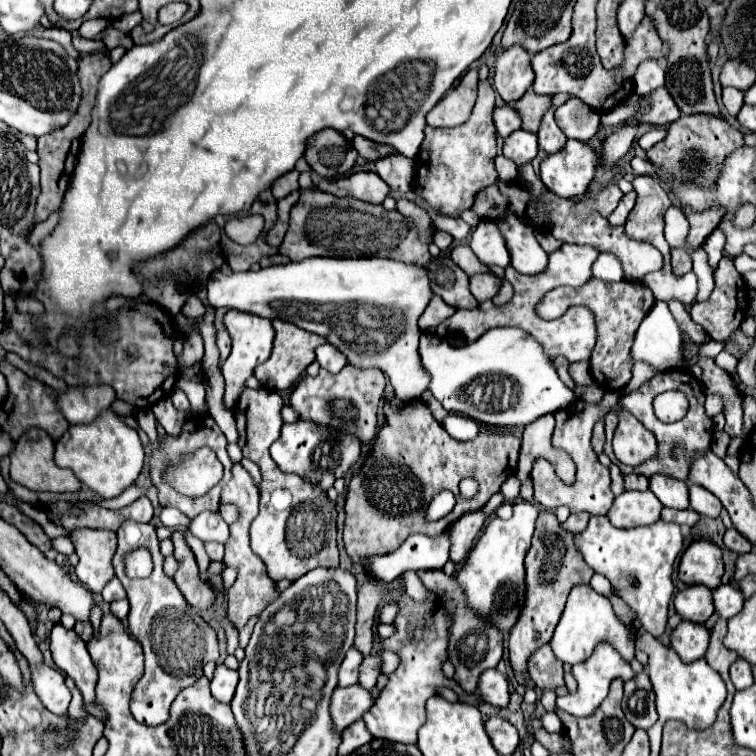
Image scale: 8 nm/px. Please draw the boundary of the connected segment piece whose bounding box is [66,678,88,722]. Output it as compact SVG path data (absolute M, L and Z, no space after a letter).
M66 678L66 686L70 688L72 692L72 702L70 702L70 708L68 708L68 718L70 720L84 720L88 716L88 712L84 710L84 702L82 702L82 694L76 690L74 682L70 678Z

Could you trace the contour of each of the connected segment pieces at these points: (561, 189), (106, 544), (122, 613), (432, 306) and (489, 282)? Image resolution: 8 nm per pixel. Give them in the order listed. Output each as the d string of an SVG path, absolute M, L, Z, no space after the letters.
M568 140L566 148L546 156L540 164L540 178L550 192L560 198L584 196L598 170L598 154L578 140Z
M72 530L70 540L80 558L76 566L78 580L94 594L100 594L108 580L114 578L112 556L116 552L116 532L110 530Z
M124 598L124 600L116 600L116 602L110 602L110 612L118 618L118 620L126 620L128 618L128 610L130 610L130 606L128 606L128 600Z
M434 296L426 308L426 312L420 316L420 328L436 328L438 324L442 324L446 318L450 318L456 310L452 306L448 306L446 302L442 302L438 296Z
M476 274L470 278L470 292L478 302L492 300L500 290L500 280L492 274Z

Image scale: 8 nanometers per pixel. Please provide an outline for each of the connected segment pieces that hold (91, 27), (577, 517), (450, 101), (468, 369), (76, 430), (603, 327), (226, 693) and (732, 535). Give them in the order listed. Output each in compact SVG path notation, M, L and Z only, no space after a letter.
M106 18L87 20L80 26L78 33L80 36L86 39L93 39L97 34L102 32L104 28L107 28L110 24L111 20L106 20Z
M586 512L570 514L568 520L562 524L562 528L568 528L570 532L582 532L588 526L588 520L590 520L590 514L586 514Z
M470 68L460 84L452 88L428 114L428 126L446 128L446 126L460 126L470 118L470 112L476 102L476 86L478 86L478 70Z
M494 328L482 338L468 342L466 346L450 346L446 340L438 340L436 334L422 332L420 336L420 360L422 368L430 374L428 390L448 410L470 416L484 424L494 426L526 426L544 414L554 414L566 408L574 400L574 392L564 392L564 382L558 378L552 360L544 354L542 346L518 328Z
M112 410L102 412L92 424L76 424L66 430L56 442L54 462L60 468L72 470L78 480L94 490L100 498L116 498L132 486L144 466L144 450L134 428L128 428Z
M588 280L584 286L580 286L578 290L574 288L556 288L552 292L546 294L546 298L542 300L542 316L544 318L558 318L565 313L568 306L586 306L594 318L596 318L596 332L598 332L598 340L590 358L590 372L592 378L598 386L602 386L604 390L622 390L630 378L632 378L632 364L630 364L630 348L634 342L634 334L640 326L640 322L644 320L644 316L650 312L652 304L654 304L654 296L652 292L634 282L622 280L622 282L602 282L602 280Z
M220 664L220 666L216 668L216 674L214 674L212 682L210 682L212 696L214 696L218 702L230 702L232 696L234 696L236 684L238 684L238 672L226 668L224 664Z
M736 528L726 530L726 534L724 534L724 544L726 544L726 548L730 548L730 550L736 552L736 554L746 554L746 552L752 550L752 544L750 544Z

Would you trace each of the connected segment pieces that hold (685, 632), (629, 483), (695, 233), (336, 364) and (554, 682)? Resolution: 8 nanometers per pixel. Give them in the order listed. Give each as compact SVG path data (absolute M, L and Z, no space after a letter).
M680 622L670 636L670 646L684 662L694 662L706 654L710 632L704 624Z
M628 474L624 478L626 490L648 490L648 478L642 474Z
M682 206L684 214L688 216L690 222L690 234L688 234L688 244L690 246L702 246L704 240L710 236L710 232L718 226L718 220L724 216L722 210L706 210L706 212L694 212L686 206Z
M324 344L324 346L320 346L320 348L316 350L316 360L318 360L320 368L328 370L330 374L338 374L338 372L348 364L346 356L342 356L342 352L334 350L332 344Z
M550 644L542 646L540 650L536 650L528 662L528 672L530 672L530 680L546 690L556 690L560 686L564 686L564 668L562 662L554 656Z

